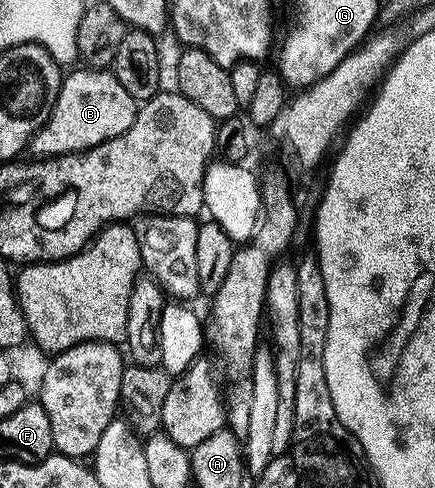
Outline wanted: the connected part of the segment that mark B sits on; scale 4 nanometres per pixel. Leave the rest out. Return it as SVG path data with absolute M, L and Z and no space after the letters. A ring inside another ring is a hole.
M106 70L106 72L69 71L64 77L64 85L56 103L56 109L52 111L52 117L48 119L48 125L31 142L30 152L33 152L31 155L36 158L55 158L74 156L78 152L89 152L91 148L97 148L126 134L126 130L130 130L130 126L134 126L137 111L138 103L122 86L112 70Z

